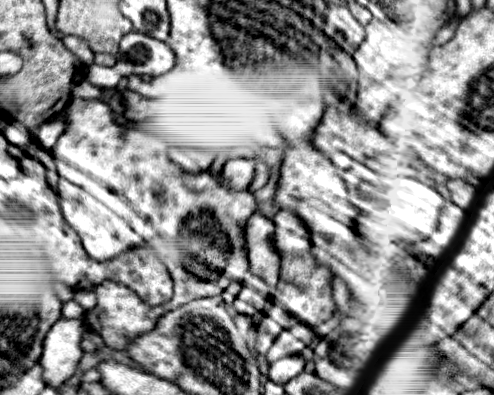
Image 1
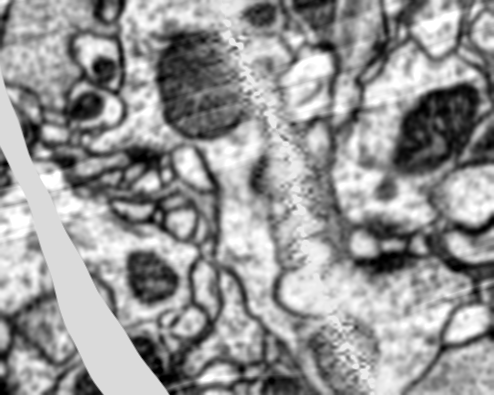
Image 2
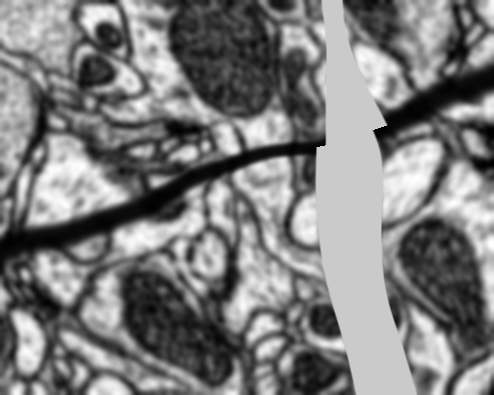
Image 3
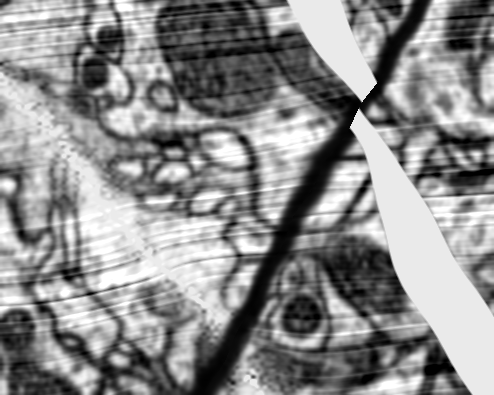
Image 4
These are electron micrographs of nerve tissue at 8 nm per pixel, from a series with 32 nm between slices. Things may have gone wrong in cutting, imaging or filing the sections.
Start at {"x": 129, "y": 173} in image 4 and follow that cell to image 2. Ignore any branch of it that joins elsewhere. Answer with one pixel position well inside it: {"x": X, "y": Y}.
{"x": 112, "y": 178}

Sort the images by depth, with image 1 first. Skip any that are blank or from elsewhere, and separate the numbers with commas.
1, 2, 3, 4

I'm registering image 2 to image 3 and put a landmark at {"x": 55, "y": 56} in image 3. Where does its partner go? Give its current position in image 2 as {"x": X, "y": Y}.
{"x": 51, "y": 92}

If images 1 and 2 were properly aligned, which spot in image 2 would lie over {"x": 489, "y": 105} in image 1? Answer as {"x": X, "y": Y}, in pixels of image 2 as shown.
{"x": 418, "y": 147}

